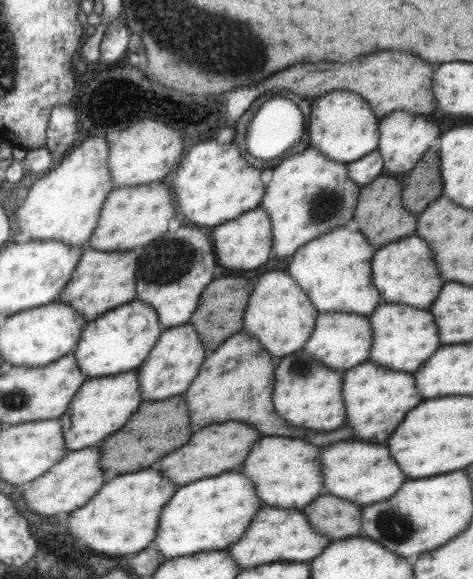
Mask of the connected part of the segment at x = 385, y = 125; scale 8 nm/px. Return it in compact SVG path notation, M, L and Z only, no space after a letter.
M402 110L388 113L386 117L381 118L379 129L380 139L377 149L384 160L384 169L394 175L404 176L412 171L422 156L432 147L435 139L440 137L438 135L440 129L436 123L432 123L422 115Z

